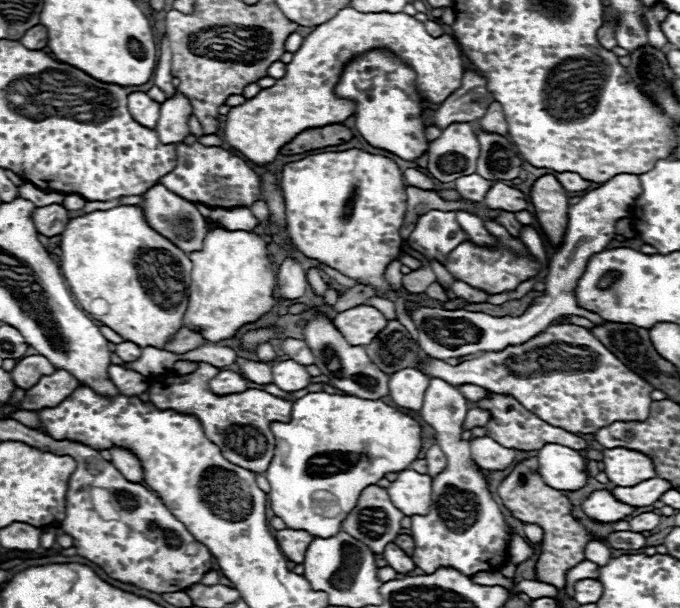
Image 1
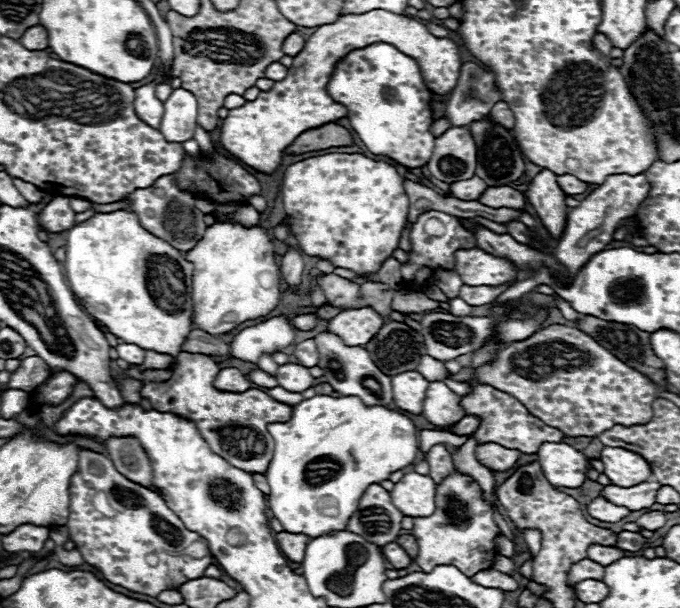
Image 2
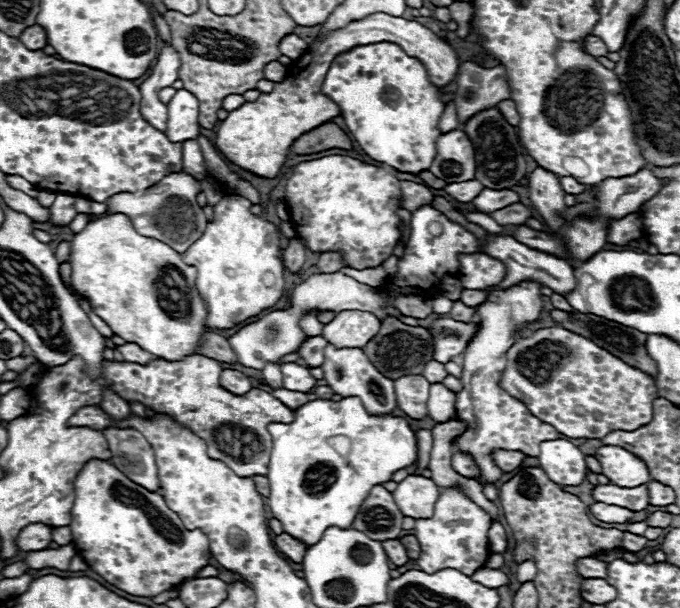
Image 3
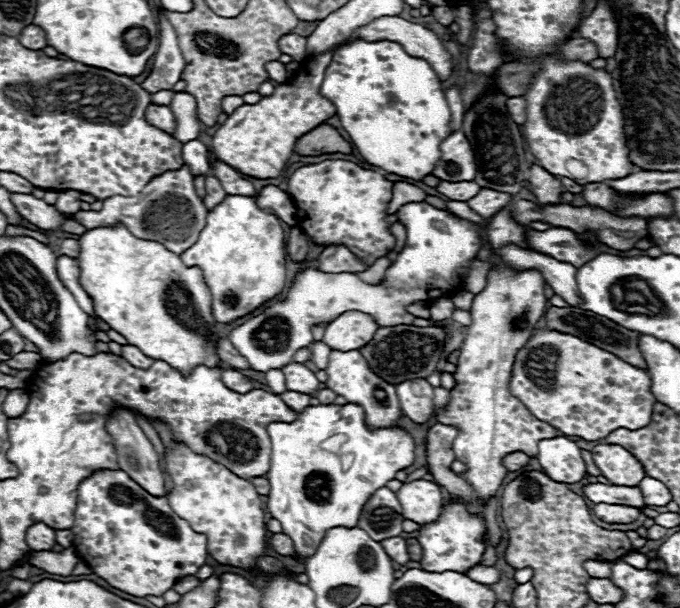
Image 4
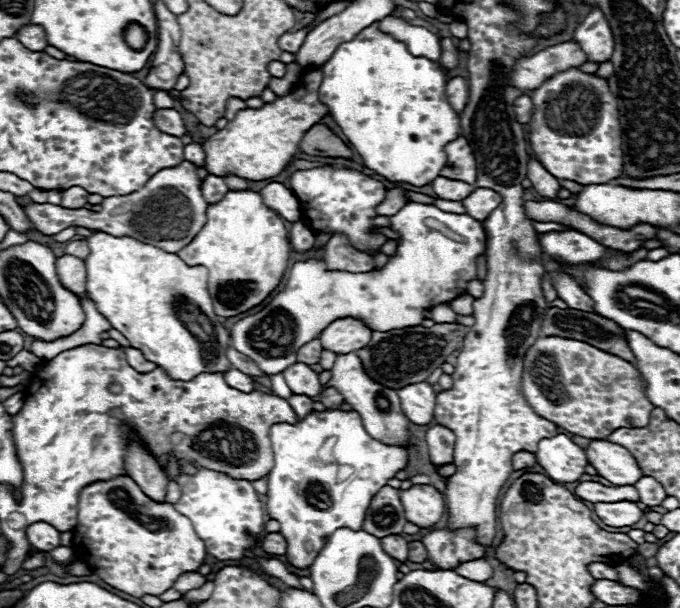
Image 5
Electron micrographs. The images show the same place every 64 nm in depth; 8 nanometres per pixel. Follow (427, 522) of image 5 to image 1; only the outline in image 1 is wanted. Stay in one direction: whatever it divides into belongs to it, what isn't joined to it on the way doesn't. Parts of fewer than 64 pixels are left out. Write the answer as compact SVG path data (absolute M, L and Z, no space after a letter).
M400 470L398 480L392 482L390 500L406 516L428 514L432 506L432 478L416 470Z

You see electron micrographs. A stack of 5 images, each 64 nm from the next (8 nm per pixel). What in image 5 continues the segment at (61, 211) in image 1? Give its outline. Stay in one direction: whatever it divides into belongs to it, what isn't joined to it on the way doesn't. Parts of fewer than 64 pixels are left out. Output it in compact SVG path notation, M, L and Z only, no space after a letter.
M72 186L68 190L62 192L62 206L64 208L84 208L84 204L88 204L88 196L90 192L86 192L80 186Z

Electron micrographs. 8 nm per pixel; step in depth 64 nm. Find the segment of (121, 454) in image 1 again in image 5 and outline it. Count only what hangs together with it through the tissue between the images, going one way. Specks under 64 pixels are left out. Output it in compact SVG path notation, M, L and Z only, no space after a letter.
M136 444L130 448L126 456L126 468L148 498L154 498L156 502L166 502L168 478L142 446Z

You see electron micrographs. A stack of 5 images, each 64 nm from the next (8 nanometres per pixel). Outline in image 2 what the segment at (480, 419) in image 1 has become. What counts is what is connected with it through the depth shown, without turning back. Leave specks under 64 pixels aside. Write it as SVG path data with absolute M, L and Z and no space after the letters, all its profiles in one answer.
M464 416L458 424L452 426L452 434L458 434L458 436L464 436L464 434L472 434L476 428L478 428L480 420L476 416Z

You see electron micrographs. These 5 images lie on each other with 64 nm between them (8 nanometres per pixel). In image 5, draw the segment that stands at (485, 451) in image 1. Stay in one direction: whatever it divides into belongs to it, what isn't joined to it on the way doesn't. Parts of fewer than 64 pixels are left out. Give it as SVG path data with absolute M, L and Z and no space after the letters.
M518 452L512 458L512 466L514 470L524 470L524 468L532 468L536 464L536 456L532 452Z

